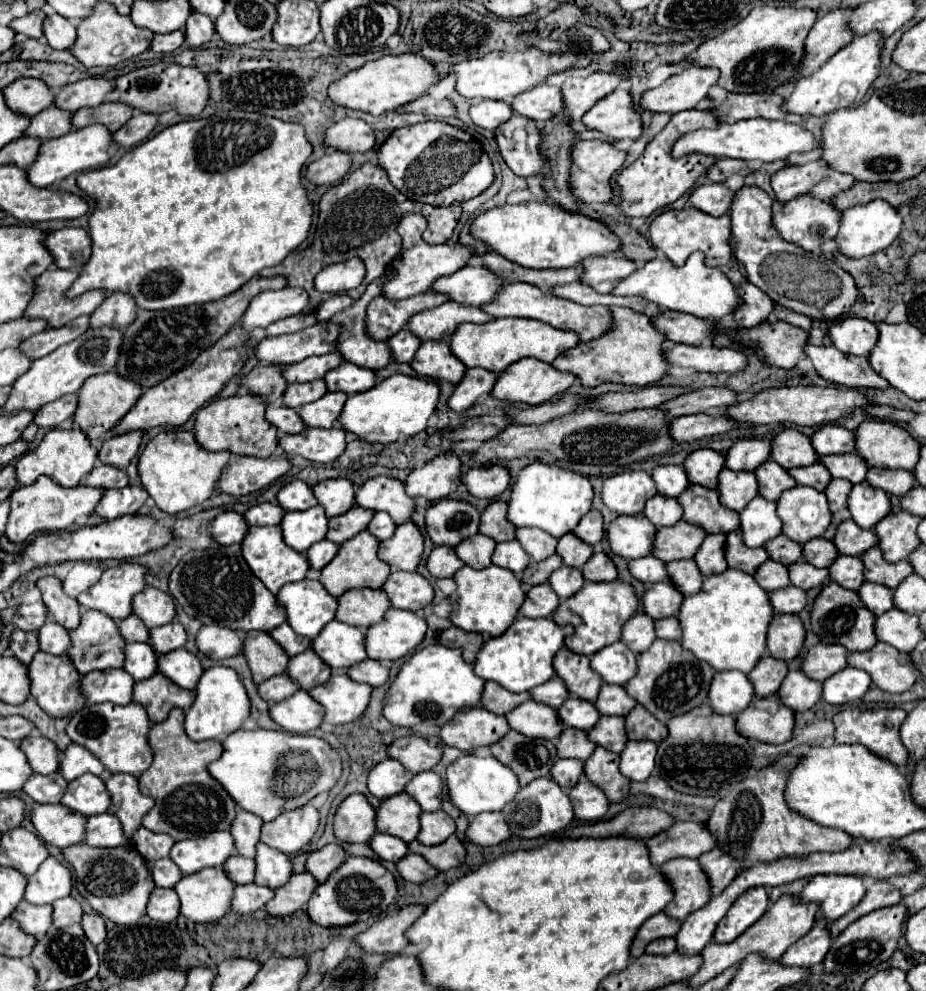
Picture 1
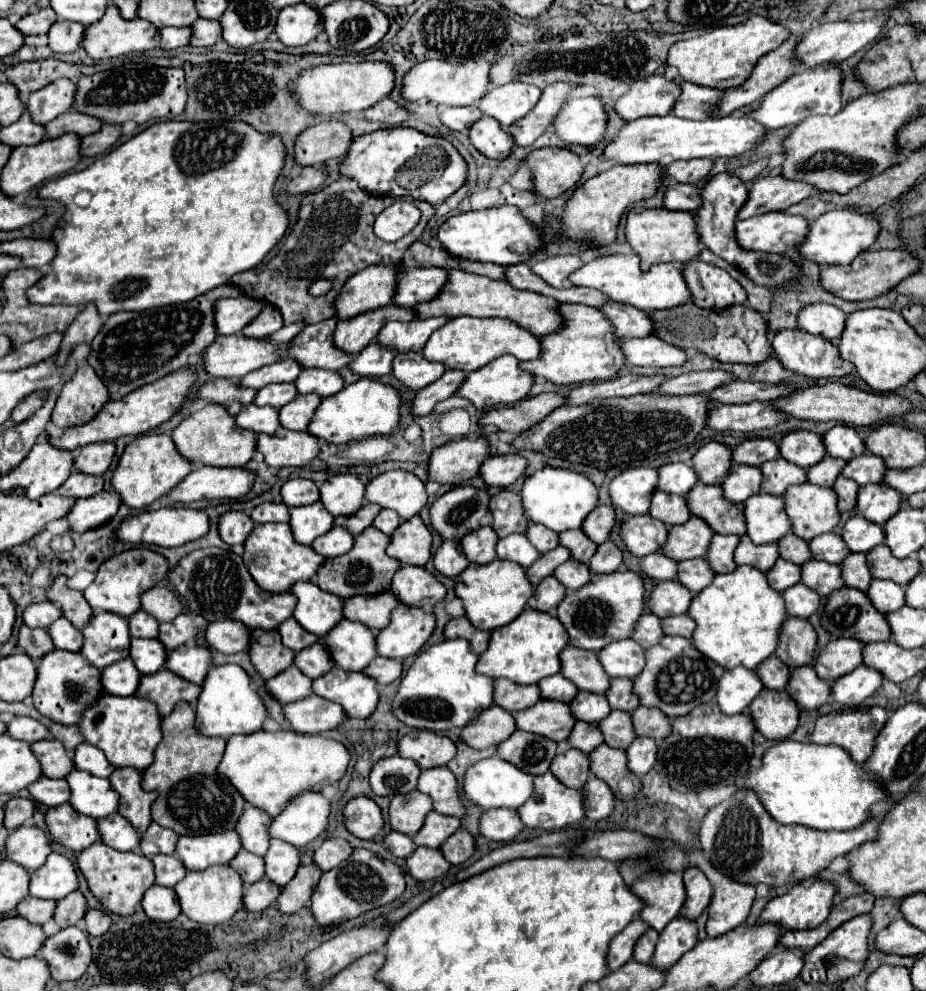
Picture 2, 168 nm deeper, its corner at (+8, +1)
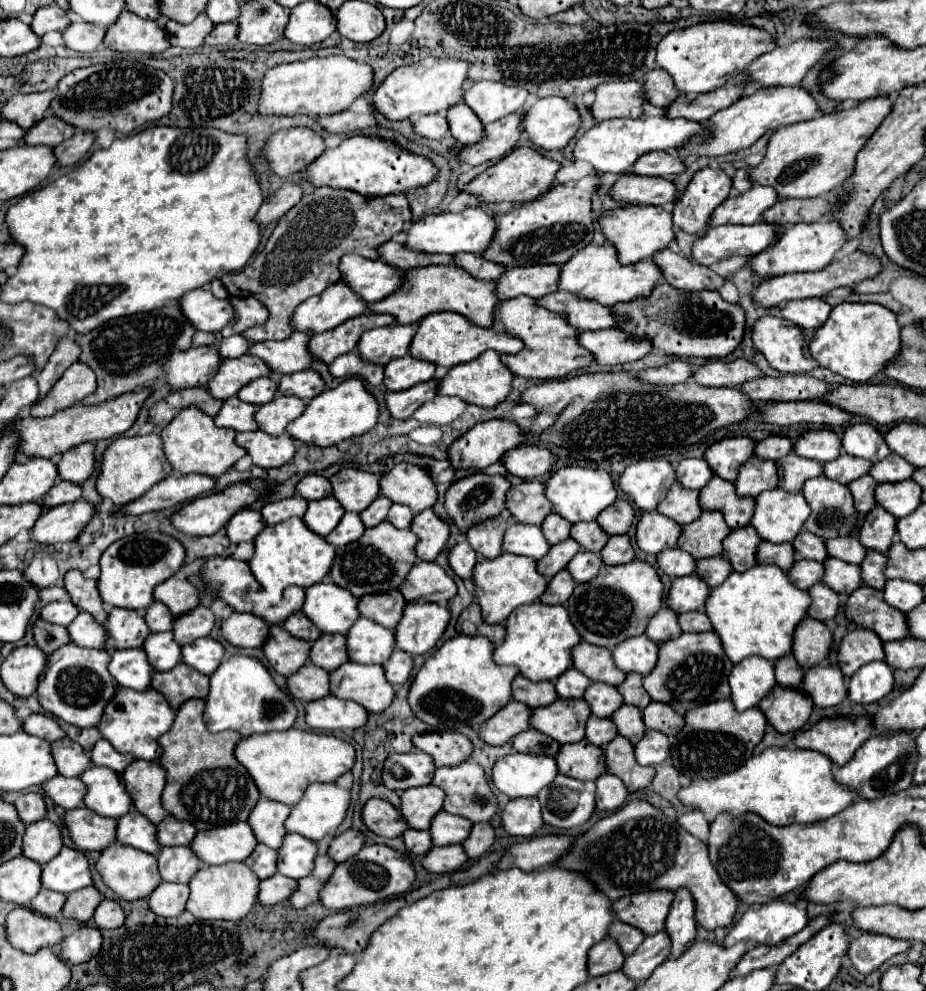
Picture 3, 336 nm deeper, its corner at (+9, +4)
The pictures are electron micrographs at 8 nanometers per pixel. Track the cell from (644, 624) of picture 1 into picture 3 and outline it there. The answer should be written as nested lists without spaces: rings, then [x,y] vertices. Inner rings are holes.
[[[664,606],[656,616],[652,616],[652,620],[646,628],[646,634],[656,644],[662,644],[666,640],[672,640],[672,638],[680,636],[682,630],[680,630],[680,624],[678,624],[678,614],[670,612],[670,608]]]

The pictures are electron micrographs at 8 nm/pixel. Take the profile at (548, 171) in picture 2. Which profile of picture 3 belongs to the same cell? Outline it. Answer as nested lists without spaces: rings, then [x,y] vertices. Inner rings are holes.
[[[514,148],[500,162],[478,174],[472,182],[468,182],[462,190],[476,196],[480,202],[528,202],[536,200],[536,196],[544,194],[554,180],[558,162],[544,158],[534,148]]]

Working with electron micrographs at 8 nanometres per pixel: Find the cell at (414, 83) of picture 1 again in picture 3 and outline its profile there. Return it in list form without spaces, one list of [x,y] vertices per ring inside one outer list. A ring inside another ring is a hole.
[[[346,56],[308,58],[274,66],[264,74],[258,112],[262,116],[328,116],[346,110],[360,94],[372,86],[372,68]]]

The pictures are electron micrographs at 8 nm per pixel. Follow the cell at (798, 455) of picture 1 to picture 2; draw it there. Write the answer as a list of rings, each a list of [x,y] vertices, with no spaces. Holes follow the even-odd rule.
[[[791,431],[779,443],[779,455],[803,469],[821,461],[825,455],[825,447],[821,443],[821,435],[811,431]]]

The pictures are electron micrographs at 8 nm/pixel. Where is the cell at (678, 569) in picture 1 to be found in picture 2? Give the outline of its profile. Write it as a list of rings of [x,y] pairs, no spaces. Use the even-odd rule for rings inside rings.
[[[705,559],[679,561],[677,581],[681,581],[693,595],[699,593],[703,587],[707,587],[713,577],[715,577],[715,573],[709,569]]]

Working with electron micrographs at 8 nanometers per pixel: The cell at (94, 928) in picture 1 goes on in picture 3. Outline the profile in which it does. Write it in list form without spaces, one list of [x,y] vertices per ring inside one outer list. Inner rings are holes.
[[[102,900],[100,906],[94,912],[92,922],[104,930],[104,928],[120,928],[124,924],[124,910],[116,900]]]

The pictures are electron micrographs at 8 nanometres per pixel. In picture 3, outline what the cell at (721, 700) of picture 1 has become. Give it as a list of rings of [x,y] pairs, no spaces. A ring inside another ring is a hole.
[[[748,656],[732,668],[728,682],[738,712],[758,706],[758,702],[776,686],[774,662],[764,660],[762,656]]]

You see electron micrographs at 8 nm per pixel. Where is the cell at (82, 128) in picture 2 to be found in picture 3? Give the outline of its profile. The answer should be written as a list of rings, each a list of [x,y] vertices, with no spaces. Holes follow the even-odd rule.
[[[50,114],[44,120],[40,120],[38,124],[34,124],[26,136],[24,136],[24,144],[28,146],[58,146],[62,140],[68,140],[76,130],[72,126],[68,126],[66,122],[62,122],[58,116]]]

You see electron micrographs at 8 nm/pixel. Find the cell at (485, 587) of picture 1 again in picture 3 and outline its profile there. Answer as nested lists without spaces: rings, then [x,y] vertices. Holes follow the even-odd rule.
[[[504,552],[498,558],[482,560],[476,564],[474,586],[476,586],[476,598],[478,598],[480,608],[482,608],[482,618],[488,624],[500,624],[518,606],[536,602],[542,596],[542,592],[546,590],[548,580],[542,574],[538,574],[534,560],[528,560],[526,556]]]

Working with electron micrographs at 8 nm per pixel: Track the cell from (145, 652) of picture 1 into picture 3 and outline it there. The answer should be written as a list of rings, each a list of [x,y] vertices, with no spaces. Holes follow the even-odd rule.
[[[172,632],[150,634],[144,642],[144,650],[156,670],[172,670],[176,664],[182,662],[180,644],[176,644]]]

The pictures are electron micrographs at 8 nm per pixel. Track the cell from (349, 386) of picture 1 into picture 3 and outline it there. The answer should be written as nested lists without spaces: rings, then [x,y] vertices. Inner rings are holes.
[[[300,370],[300,372],[284,374],[278,380],[278,394],[296,396],[296,398],[300,398],[304,402],[312,400],[322,390],[324,390],[324,382],[322,382],[320,374],[316,374],[314,370]]]

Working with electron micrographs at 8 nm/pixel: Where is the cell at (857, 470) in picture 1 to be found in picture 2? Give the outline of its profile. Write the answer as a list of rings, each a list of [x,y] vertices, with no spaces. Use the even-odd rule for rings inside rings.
[[[865,451],[865,455],[859,455],[857,459],[849,459],[841,475],[853,479],[857,485],[869,485],[869,483],[881,483],[885,471],[887,467],[883,459]]]

